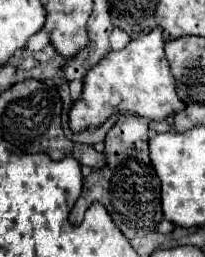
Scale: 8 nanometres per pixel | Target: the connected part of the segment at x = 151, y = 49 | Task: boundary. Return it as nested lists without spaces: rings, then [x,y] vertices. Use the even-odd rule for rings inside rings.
[[[153,29],[127,47],[111,51],[99,65],[91,67],[83,79],[83,93],[69,111],[69,127],[73,133],[81,133],[89,127],[103,125],[113,113],[133,113],[145,119],[161,121],[185,109],[175,93],[175,81],[171,77],[165,59],[165,39],[161,29]]]

